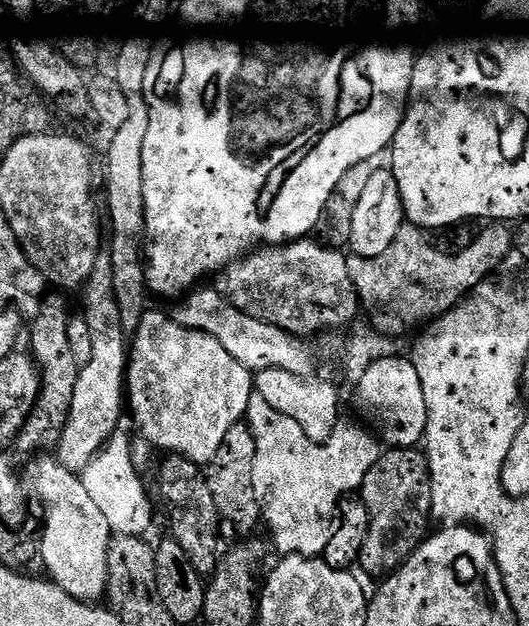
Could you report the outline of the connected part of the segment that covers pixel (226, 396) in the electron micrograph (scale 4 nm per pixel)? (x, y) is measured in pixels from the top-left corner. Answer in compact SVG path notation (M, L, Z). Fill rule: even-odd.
M145 312L136 333L132 334L131 344L127 350L129 354L129 361L125 370L127 409L128 412L129 409L133 412L133 421L137 424L138 431L141 432L138 433L140 440L147 442L154 450L162 449L162 454L185 457L186 460L193 462L198 467L208 466L209 462L215 459L215 455L223 447L223 443L227 439L227 431L231 431L231 427L242 424L249 401L255 395L254 374L247 367L243 367L243 363L231 359L231 355L227 355L227 351L223 351L223 343L219 343L211 335L195 333L191 329L178 325L176 320L171 319L170 314L168 317L165 313Z

